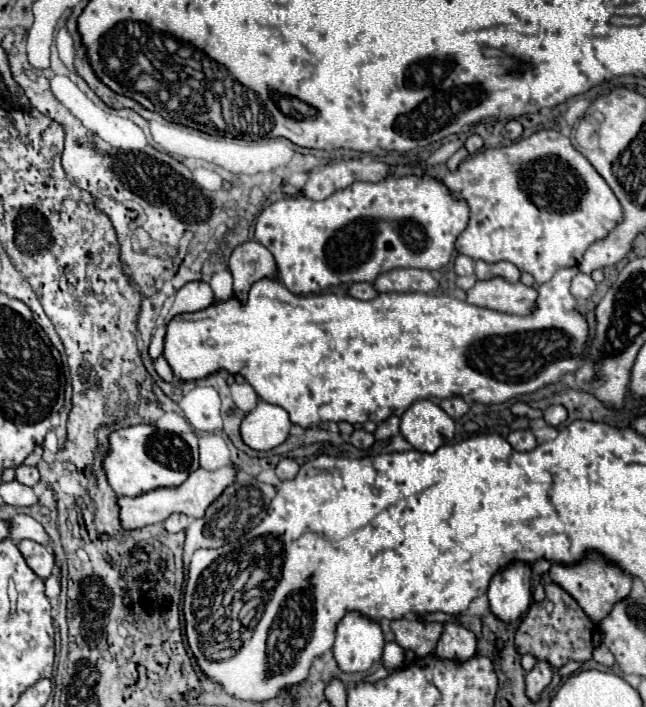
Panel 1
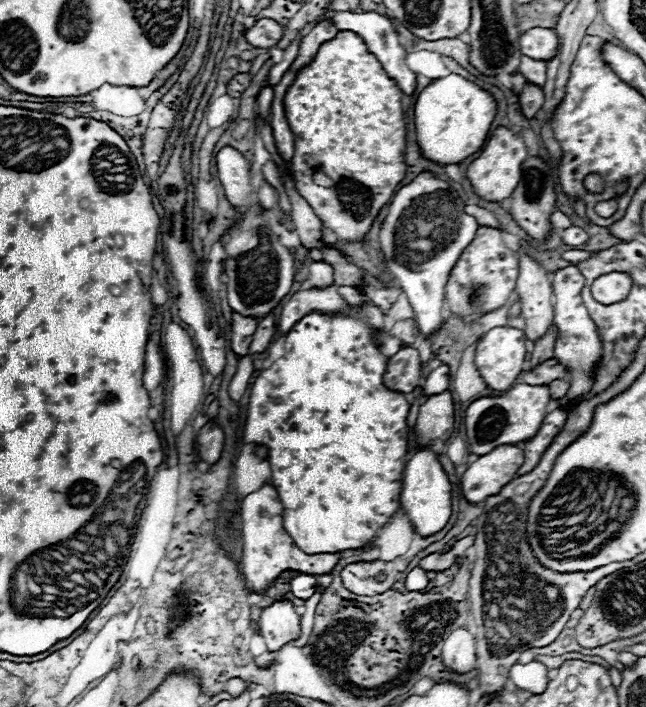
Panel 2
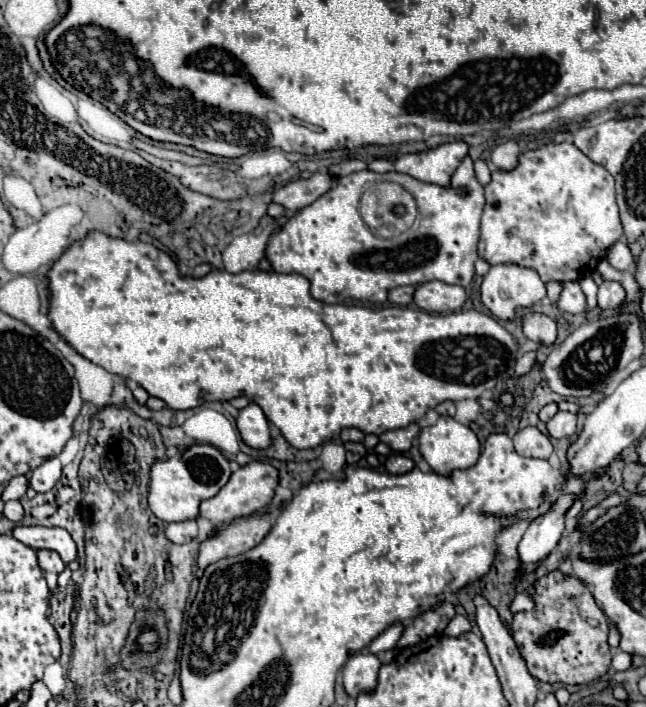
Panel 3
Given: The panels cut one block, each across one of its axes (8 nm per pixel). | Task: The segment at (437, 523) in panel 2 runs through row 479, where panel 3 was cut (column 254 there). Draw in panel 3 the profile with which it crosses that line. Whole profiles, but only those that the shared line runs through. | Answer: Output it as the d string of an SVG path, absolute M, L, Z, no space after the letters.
M250 402L246 408L242 408L236 418L236 426L238 426L242 440L248 446L252 446L252 448L268 448L270 446L272 438L270 438L270 430L268 430L268 420L258 404Z

